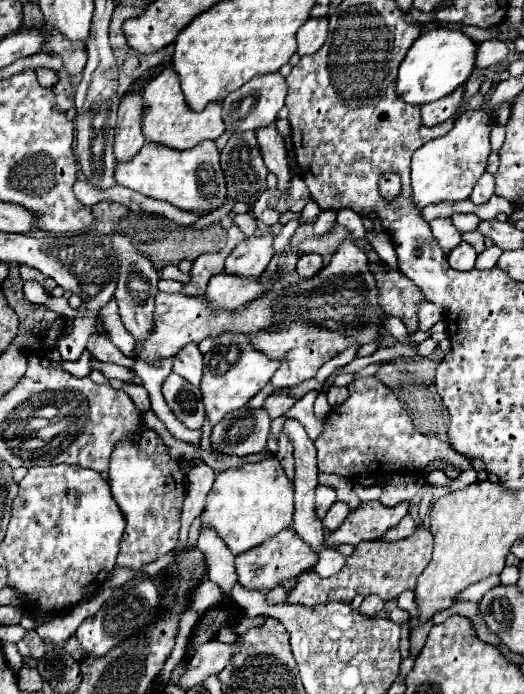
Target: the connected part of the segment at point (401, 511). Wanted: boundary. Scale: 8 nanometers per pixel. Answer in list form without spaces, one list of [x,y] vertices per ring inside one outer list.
[[[362,502],[356,512],[350,512],[344,524],[326,538],[328,546],[352,544],[362,540],[376,540],[386,530],[394,528],[410,510],[410,502],[400,502],[392,508],[380,502]]]

